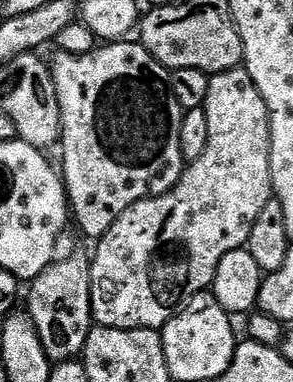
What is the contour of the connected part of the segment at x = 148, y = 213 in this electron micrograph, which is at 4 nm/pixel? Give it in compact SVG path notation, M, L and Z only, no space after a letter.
M246 67L230 68L224 72L217 72L211 76L209 82L209 98L205 105L209 118L209 146L205 146L205 154L201 158L190 161L184 167L183 176L178 184L163 196L148 196L145 200L139 200L113 226L104 236L98 237L99 244L91 256L91 318L101 328L153 328L162 329L164 324L175 317L176 312L186 303L192 300L198 292L206 292L215 283L217 266L221 266L221 258L233 250L244 247L249 238L249 230L253 230L253 222L257 222L261 210L265 210L265 202L273 199L271 190L271 115L265 106L265 98L261 98L261 90L253 82Z

